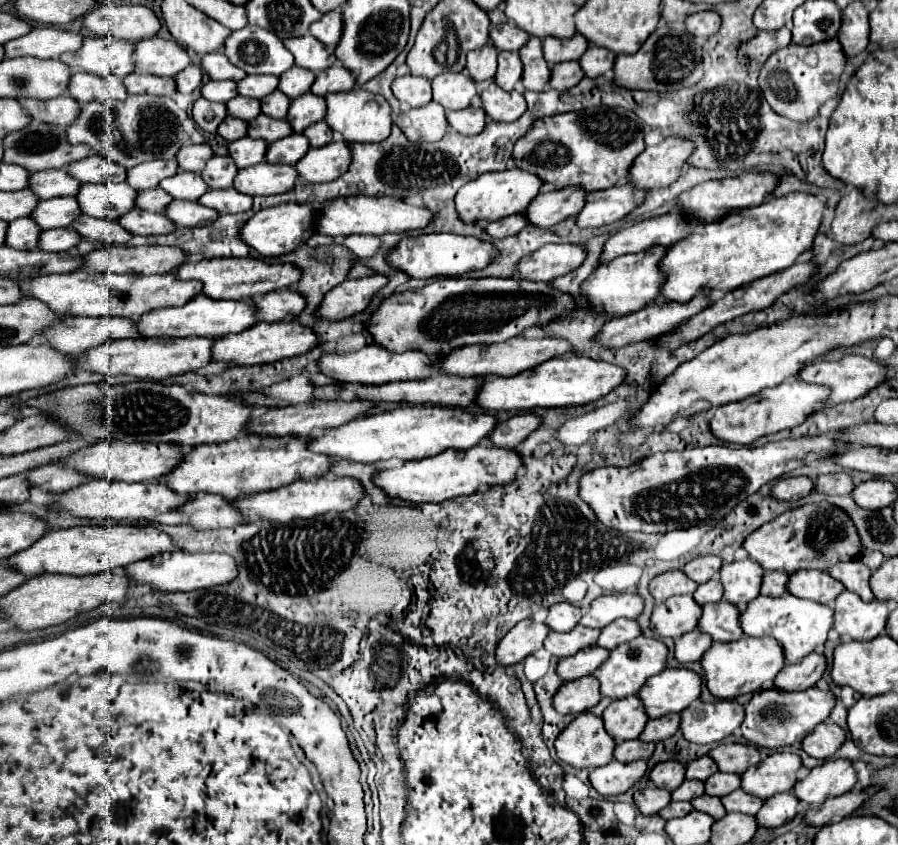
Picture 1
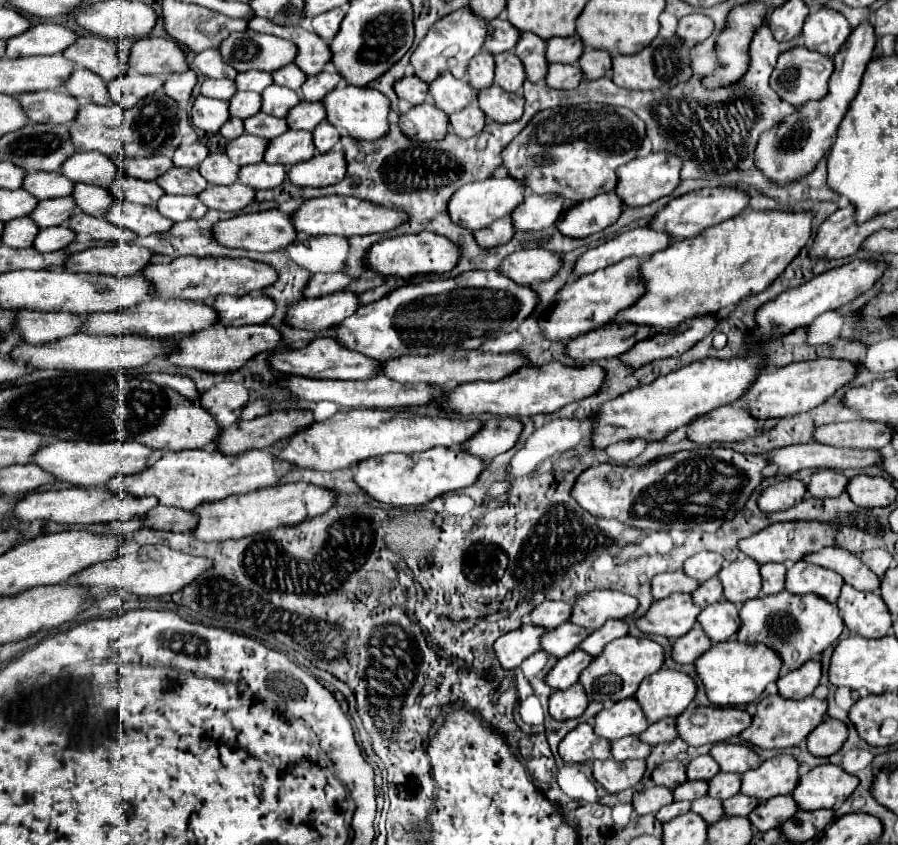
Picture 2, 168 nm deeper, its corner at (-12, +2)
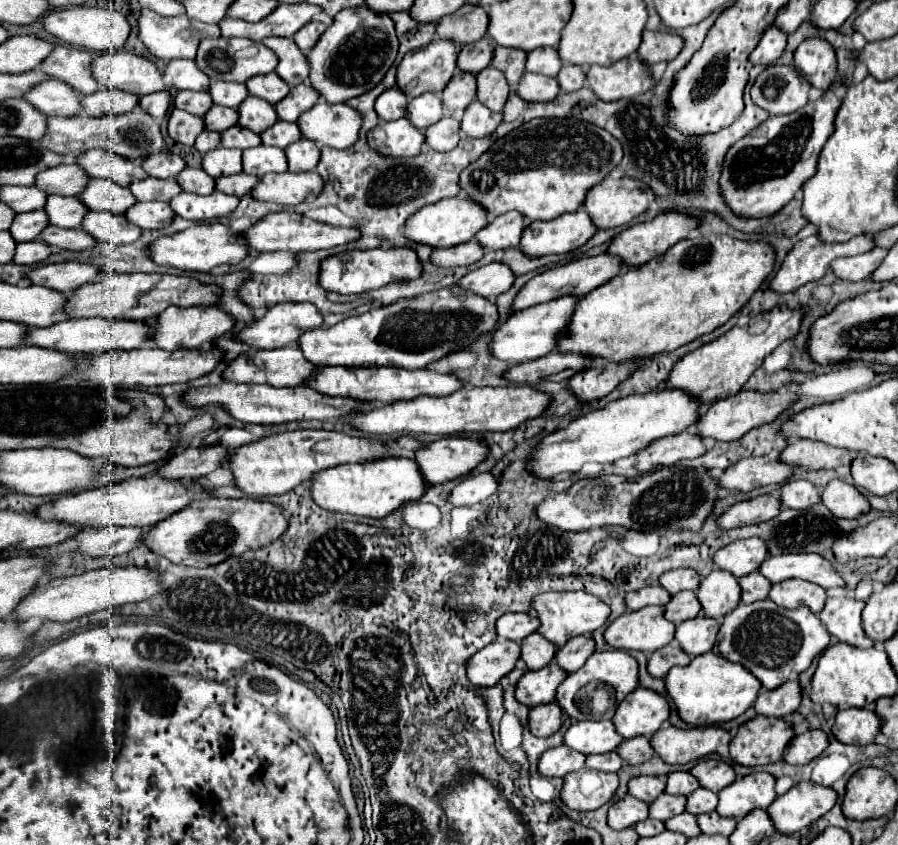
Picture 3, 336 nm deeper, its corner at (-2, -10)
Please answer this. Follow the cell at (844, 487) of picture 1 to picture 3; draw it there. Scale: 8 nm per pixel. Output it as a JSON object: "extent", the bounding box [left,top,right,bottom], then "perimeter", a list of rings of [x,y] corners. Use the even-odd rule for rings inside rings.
{"extent":[780,480,820,510],"perimeter":[[[792,480],[780,488],[780,504],[782,508],[806,510],[810,504],[820,502],[820,488],[810,484],[808,480]]]}

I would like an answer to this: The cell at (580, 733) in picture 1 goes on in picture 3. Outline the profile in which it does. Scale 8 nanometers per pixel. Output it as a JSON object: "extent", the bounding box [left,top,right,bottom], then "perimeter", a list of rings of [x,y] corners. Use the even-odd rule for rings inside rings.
{"extent":[538,746,586,778],"perimeter":[[[556,746],[540,756],[538,772],[544,778],[564,778],[566,774],[584,768],[584,760],[586,756],[580,756],[578,752],[572,752],[564,746]]]}

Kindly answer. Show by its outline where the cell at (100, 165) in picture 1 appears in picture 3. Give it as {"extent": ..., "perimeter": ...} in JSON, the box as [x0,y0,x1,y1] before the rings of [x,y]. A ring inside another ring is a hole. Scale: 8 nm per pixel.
{"extent":[36,164,88,196],"perimeter":[[[60,164],[50,170],[42,170],[36,176],[36,188],[44,190],[46,194],[60,194],[60,196],[78,196],[88,184],[88,176],[76,168],[76,164]]]}

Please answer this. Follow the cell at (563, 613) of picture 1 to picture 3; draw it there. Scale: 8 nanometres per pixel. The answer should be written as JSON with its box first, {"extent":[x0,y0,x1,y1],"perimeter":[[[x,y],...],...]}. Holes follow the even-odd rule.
{"extent":[496,612,536,642],"perimeter":[[[508,612],[496,620],[498,638],[520,642],[536,630],[536,616],[528,612]]]}

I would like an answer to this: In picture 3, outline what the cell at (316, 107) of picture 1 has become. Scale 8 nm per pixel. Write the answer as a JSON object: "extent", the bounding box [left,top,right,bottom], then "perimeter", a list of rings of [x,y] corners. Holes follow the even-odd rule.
{"extent":[262,120,300,148],"perimeter":[[[276,120],[276,124],[272,124],[270,128],[266,128],[262,134],[262,144],[266,146],[276,146],[276,148],[286,148],[288,144],[300,140],[300,130],[296,128],[294,122],[284,122],[284,120]]]}

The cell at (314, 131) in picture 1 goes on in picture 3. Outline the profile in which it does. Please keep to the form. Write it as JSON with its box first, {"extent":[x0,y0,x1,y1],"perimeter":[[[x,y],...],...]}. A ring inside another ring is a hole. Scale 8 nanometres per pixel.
{"extent":[284,138,320,172],"perimeter":[[[304,138],[290,144],[284,152],[288,158],[288,172],[312,172],[320,160],[320,148]]]}

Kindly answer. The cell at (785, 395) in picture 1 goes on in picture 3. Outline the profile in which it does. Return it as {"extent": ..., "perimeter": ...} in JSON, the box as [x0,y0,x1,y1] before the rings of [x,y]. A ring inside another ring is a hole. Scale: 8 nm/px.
{"extent":[636,430,706,472],"perimeter":[[[684,430],[676,436],[666,436],[660,438],[656,442],[652,442],[650,446],[646,446],[644,450],[640,450],[636,454],[636,470],[638,472],[648,472],[660,466],[672,466],[680,460],[686,458],[698,458],[706,452],[702,440],[696,440],[696,436],[692,436],[690,430]]]}

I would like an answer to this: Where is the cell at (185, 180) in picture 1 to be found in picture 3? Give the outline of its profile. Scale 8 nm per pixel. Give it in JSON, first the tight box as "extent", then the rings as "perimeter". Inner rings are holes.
{"extent":[130,178,182,202],"perimeter":[[[144,178],[130,184],[130,192],[136,200],[148,202],[148,200],[162,200],[168,202],[172,196],[180,194],[182,188],[176,184],[176,180],[160,180],[160,178]]]}

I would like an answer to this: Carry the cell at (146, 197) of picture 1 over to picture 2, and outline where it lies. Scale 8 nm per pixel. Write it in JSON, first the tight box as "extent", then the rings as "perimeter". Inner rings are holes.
{"extent":[110,176,166,206],"perimeter":[[[130,176],[118,178],[112,184],[110,192],[120,200],[128,200],[128,202],[142,204],[142,206],[156,206],[156,202],[166,194],[156,182],[144,182],[144,180],[136,180]]]}

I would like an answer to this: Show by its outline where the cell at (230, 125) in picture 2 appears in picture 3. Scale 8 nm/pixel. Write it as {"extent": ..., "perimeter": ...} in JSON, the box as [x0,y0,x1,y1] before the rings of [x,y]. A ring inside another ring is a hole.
{"extent":[194,130,220,154],"perimeter":[[[208,130],[200,132],[200,136],[198,136],[196,142],[194,142],[194,148],[196,148],[200,154],[206,154],[206,152],[218,148],[218,146],[220,146],[220,134],[218,134],[218,132],[208,132]]]}

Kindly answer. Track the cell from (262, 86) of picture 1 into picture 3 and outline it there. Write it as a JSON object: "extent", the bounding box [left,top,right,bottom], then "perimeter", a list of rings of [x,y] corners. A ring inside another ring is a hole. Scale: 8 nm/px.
{"extent":[208,80,248,108],"perimeter":[[[216,80],[216,82],[210,84],[208,94],[210,94],[214,104],[228,106],[228,108],[238,108],[242,104],[242,100],[248,96],[248,90],[244,88],[244,84],[232,84],[232,82]]]}

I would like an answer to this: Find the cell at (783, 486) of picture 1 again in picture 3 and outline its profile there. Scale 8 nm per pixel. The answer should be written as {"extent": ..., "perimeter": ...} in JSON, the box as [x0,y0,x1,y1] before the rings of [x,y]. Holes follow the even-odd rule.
{"extent":[716,496,780,530],"perimeter":[[[758,496],[750,498],[744,502],[738,502],[730,506],[720,518],[716,518],[718,528],[730,530],[730,528],[740,528],[746,524],[758,524],[772,520],[780,512],[780,500],[774,496]]]}

